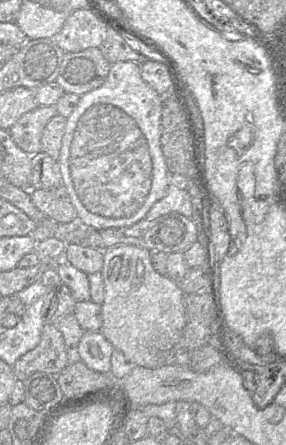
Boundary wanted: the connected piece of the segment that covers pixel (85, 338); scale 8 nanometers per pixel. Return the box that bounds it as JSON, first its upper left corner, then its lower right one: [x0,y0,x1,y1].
[78,331,112,374]

